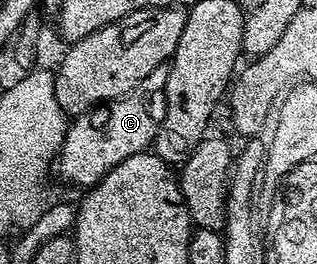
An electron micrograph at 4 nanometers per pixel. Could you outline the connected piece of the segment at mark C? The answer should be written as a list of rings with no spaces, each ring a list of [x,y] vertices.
[[[169,66],[152,69],[136,89],[105,103],[89,107],[81,115],[73,116],[66,128],[64,145],[58,151],[56,171],[74,187],[89,189],[97,185],[120,161],[128,161],[136,153],[153,144],[156,133],[166,116],[166,82]]]

